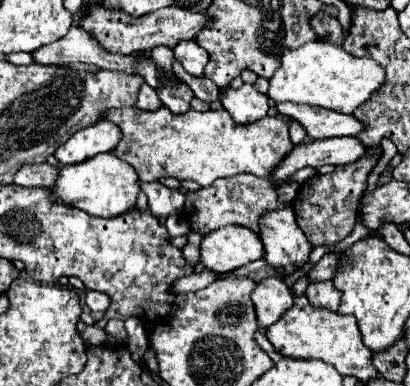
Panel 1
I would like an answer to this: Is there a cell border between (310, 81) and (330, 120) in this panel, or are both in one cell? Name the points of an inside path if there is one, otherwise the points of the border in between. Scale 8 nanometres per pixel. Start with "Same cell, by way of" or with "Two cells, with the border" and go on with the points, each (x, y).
Two cells, with the border (277, 104), (291, 103), (298, 105), (309, 105), (314, 107), (321, 107), (324, 109), (331, 109), (332, 111), (337, 111), (338, 113), (354, 114)

